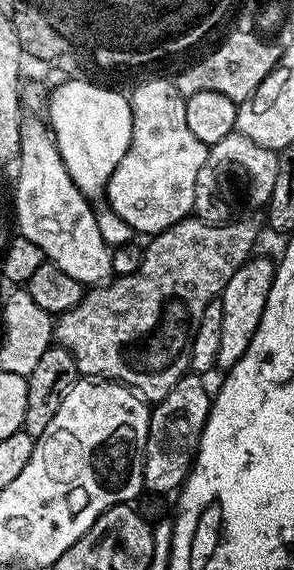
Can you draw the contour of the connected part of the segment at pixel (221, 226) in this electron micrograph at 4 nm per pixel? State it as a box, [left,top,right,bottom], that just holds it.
[54,217,258,404]

